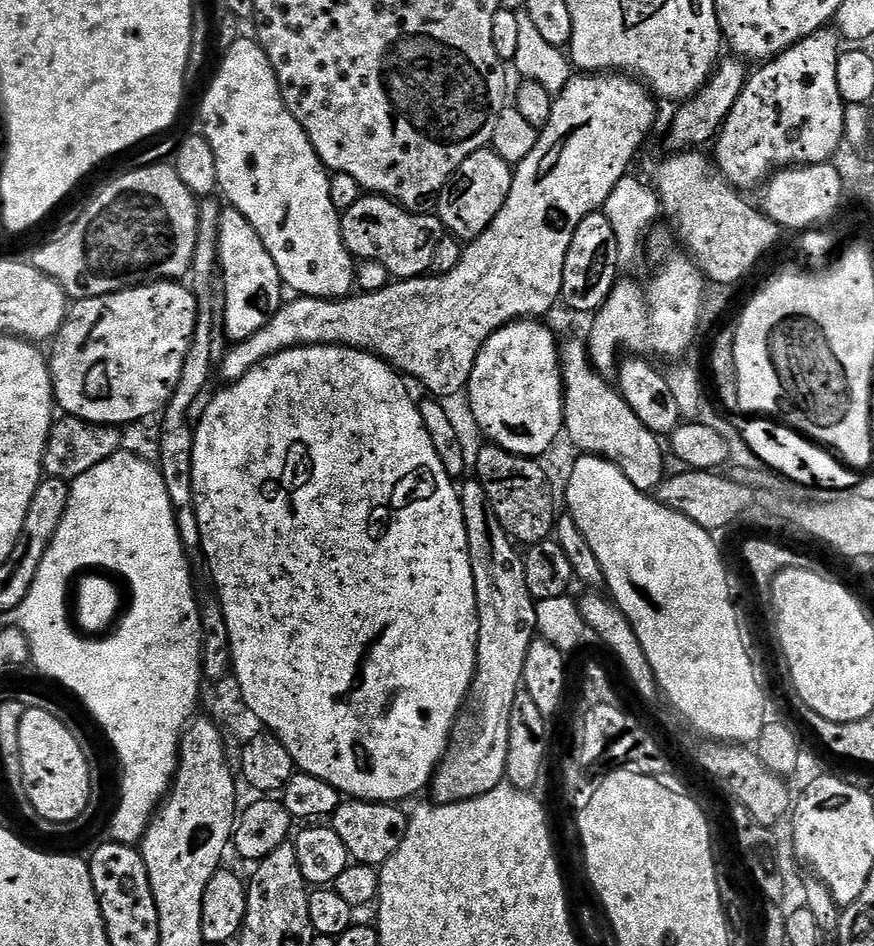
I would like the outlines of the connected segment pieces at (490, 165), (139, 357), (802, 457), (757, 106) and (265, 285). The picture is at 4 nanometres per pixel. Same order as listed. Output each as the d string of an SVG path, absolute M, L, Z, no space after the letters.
M491 150L475 152L458 166L458 170L446 182L446 186L435 197L435 215L439 216L445 233L455 236L461 242L476 240L498 218L498 210L506 206L506 198L512 185L513 165L502 162Z
M154 280L150 284L139 284L137 288L127 288L114 294L106 294L98 298L86 298L75 301L68 309L68 317L64 319L64 325L51 341L52 356L50 352L50 371L52 374L52 391L55 403L61 413L69 417L76 417L88 423L125 426L136 419L145 418L155 411L163 412L170 402L174 390L178 386L178 378L182 378L182 362L186 362L186 354L190 350L190 342L194 338L194 326L196 325L196 295L191 287L174 280Z
M772 418L745 420L748 421L740 428L740 436L744 439L745 446L765 464L761 464L765 469L771 470L777 477L785 476L786 479L793 480L796 484L805 484L808 488L855 486L857 473L843 460L833 455L829 449L817 444L815 440L808 439L795 428Z
M821 30L814 36L808 36L802 42L798 42L793 48L786 49L781 56L776 56L770 61L761 63L757 72L753 71L744 84L742 94L738 94L738 102L730 110L726 122L720 128L720 135L714 141L716 156L714 155L714 164L718 169L719 175L723 176L733 188L745 190L744 188L759 189L777 170L783 170L793 166L803 166L805 164L827 164L833 159L832 155L839 150L840 144L845 143L844 138L844 110L845 102L842 94L838 94L838 58L842 48L841 37L832 30Z
M231 206L223 209L218 222L218 276L224 279L224 332L229 341L239 342L258 334L258 330L270 322L272 314L282 307L286 288L278 274L278 266L274 266L274 258L270 258L262 238L258 238L258 230L254 230L254 226L246 222L246 217Z

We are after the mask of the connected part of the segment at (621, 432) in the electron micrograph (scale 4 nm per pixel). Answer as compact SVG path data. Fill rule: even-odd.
M583 339L580 340L568 340L563 341L562 347L560 348L560 370L564 377L564 427L563 431L566 433L566 436L569 436L572 439L572 444L579 450L581 453L590 455L590 456L600 456L603 460L609 460L614 466L618 466L622 470L622 474L626 474L626 478L630 478L630 482L635 486L635 488L640 492L646 492L649 494L655 493L656 487L664 481L666 475L666 469L664 469L664 452L666 456L666 448L662 445L661 437L656 436L650 430L646 430L646 426L642 426L641 420L638 418L638 414L634 414L634 410L630 410L628 403L624 401L624 397L620 395L619 391L615 387L612 388L607 384L605 377L601 373L597 372L592 366L592 359L588 357L588 346Z

